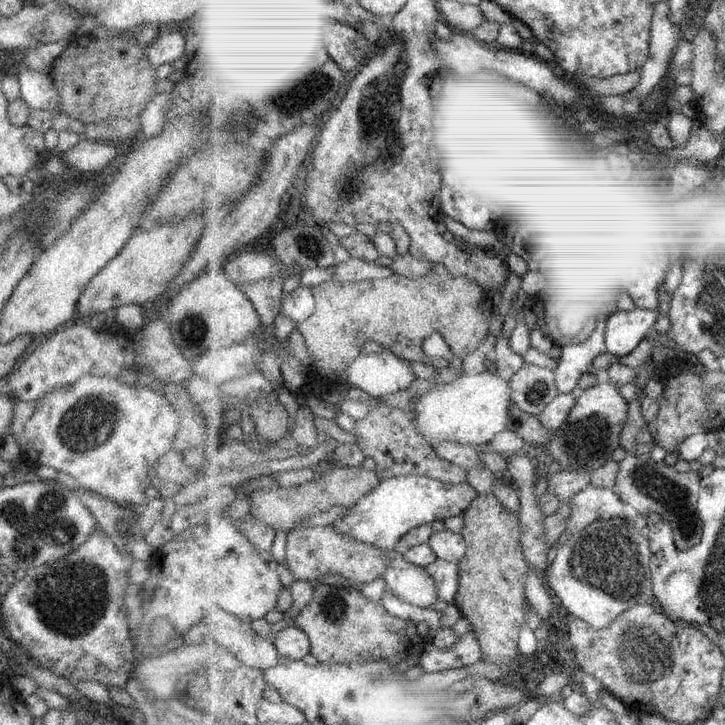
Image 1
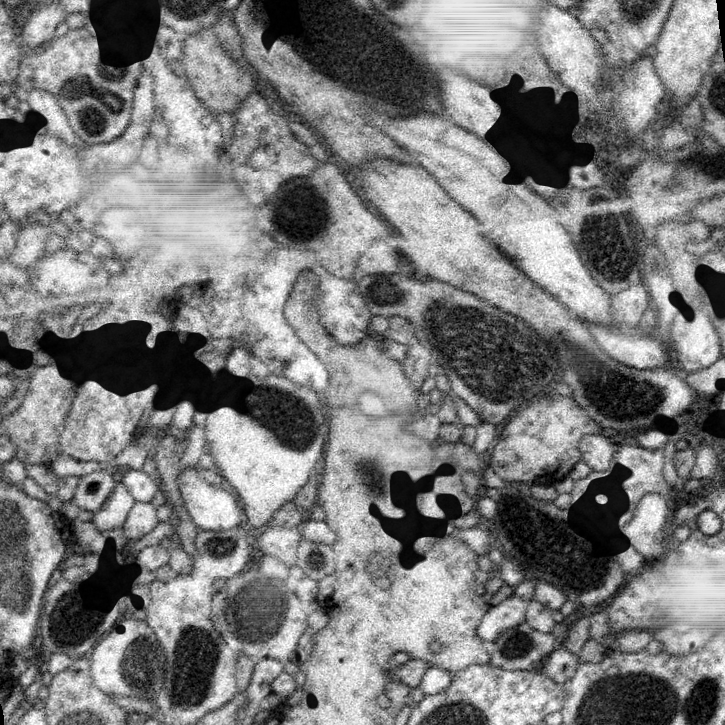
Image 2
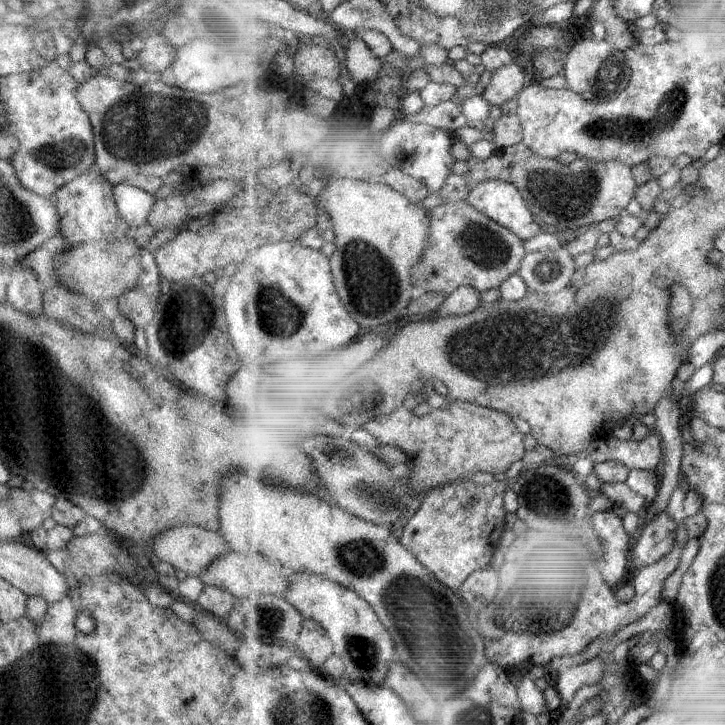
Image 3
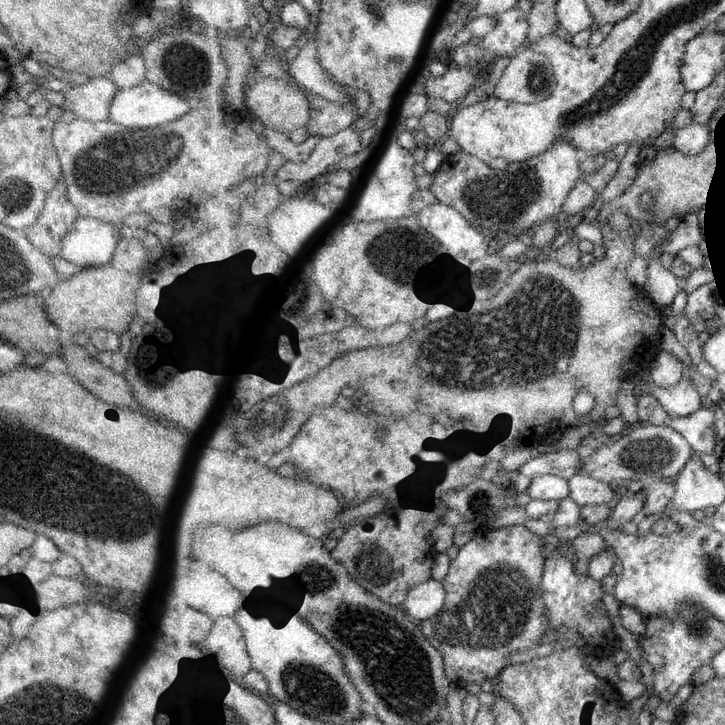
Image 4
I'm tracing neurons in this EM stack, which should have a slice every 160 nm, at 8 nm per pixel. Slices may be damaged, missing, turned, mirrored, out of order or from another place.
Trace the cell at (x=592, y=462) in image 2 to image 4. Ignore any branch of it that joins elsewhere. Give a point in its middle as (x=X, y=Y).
(x=424, y=602)

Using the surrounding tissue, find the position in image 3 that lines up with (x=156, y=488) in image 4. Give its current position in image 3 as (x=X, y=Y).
(x=167, y=445)

